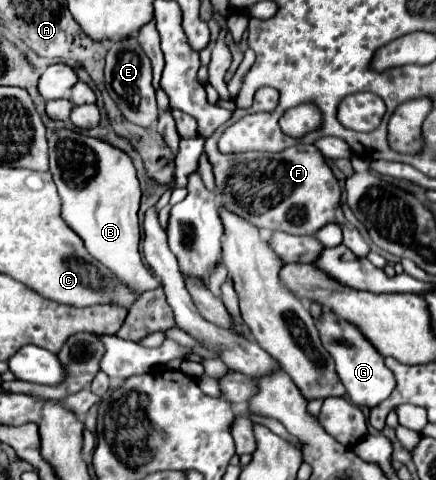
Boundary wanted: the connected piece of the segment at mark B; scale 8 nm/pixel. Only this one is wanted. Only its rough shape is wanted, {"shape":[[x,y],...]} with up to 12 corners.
{"shape":[[48,132],[62,218],[130,288],[140,256],[140,184],[126,152]]}

